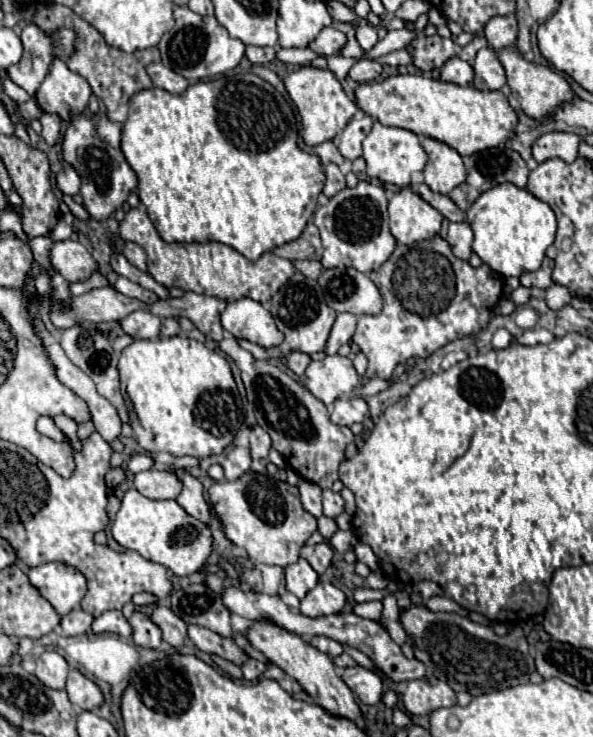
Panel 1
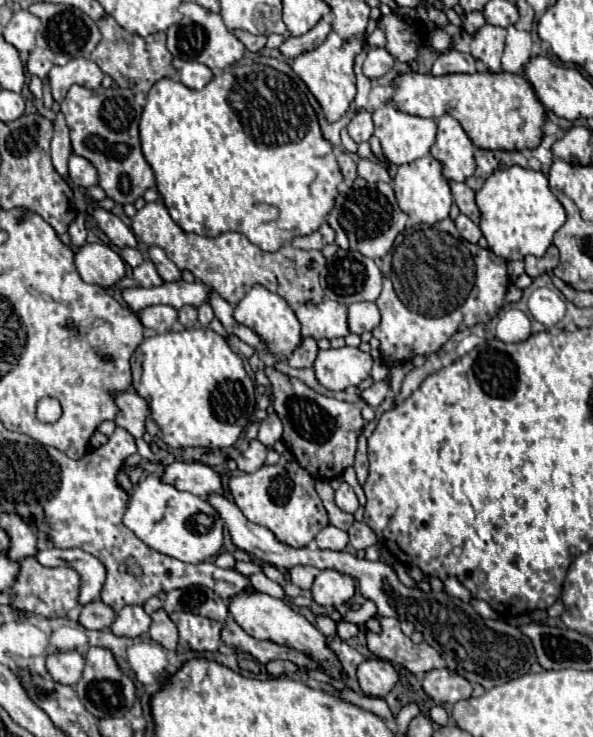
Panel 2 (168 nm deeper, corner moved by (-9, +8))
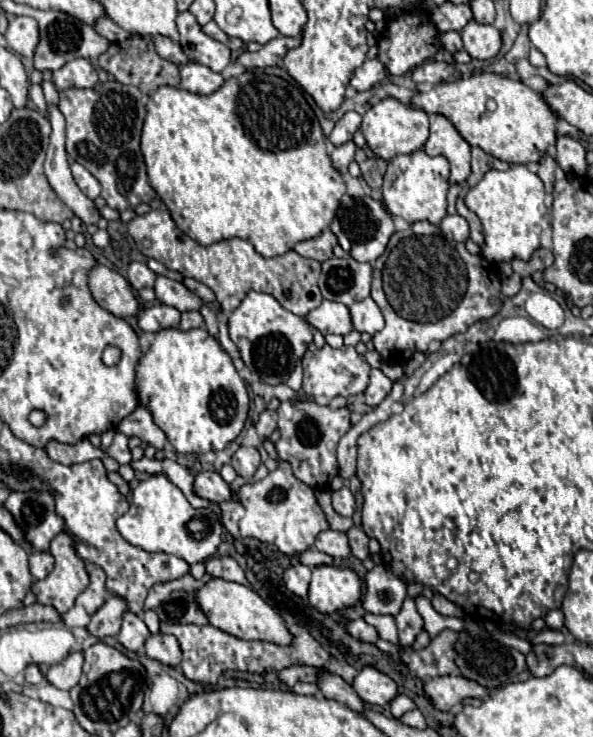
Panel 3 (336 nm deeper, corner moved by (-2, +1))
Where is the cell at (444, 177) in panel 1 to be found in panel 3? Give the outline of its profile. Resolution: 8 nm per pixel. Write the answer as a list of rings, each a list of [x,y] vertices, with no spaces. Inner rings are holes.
[[[435,115],[431,119],[431,135],[423,147],[423,151],[431,157],[435,155],[443,155],[449,165],[451,165],[451,173],[449,173],[449,183],[465,183],[465,179],[471,173],[471,147],[469,143],[457,133],[457,129],[453,127],[453,123],[449,119],[445,119],[443,115]]]

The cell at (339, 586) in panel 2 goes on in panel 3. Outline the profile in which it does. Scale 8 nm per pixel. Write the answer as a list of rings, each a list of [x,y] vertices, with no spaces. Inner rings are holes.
[[[321,565],[313,569],[313,579],[309,583],[309,603],[323,613],[335,613],[351,607],[361,599],[359,577],[341,567]]]

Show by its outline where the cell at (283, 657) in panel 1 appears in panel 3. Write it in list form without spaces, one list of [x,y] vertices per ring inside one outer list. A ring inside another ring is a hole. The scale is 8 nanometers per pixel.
[[[213,579],[199,593],[195,593],[195,597],[199,601],[199,607],[207,615],[209,623],[229,635],[235,635],[247,641],[269,641],[279,645],[291,643],[291,633],[285,625],[285,619],[279,615],[279,611],[275,611],[267,601],[263,601],[249,587],[243,587],[239,583],[231,583],[225,579]]]

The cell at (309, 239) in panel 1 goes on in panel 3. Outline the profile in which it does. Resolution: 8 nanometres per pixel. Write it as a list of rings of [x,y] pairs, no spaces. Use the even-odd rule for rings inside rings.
[[[323,231],[319,237],[313,237],[313,239],[297,243],[293,247],[293,251],[297,251],[303,257],[315,259],[315,261],[325,261],[325,259],[329,259],[333,255],[331,253],[333,245],[337,245],[335,235],[331,235],[331,231]]]

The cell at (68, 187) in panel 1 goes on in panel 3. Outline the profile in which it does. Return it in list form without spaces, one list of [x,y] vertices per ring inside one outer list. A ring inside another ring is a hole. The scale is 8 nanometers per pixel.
[[[71,163],[71,173],[73,173],[75,183],[79,185],[79,189],[81,189],[89,199],[95,199],[95,197],[99,195],[99,191],[101,191],[99,181],[97,181],[97,179],[95,179],[83,165],[79,165],[79,163]]]

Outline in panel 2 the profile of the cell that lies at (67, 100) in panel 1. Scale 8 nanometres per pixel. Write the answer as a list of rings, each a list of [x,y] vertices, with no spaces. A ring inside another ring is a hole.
[[[74,58],[64,66],[54,66],[50,70],[50,86],[54,100],[62,100],[70,86],[86,86],[90,90],[98,90],[100,82],[104,78],[104,72],[98,68],[96,62],[86,58]]]

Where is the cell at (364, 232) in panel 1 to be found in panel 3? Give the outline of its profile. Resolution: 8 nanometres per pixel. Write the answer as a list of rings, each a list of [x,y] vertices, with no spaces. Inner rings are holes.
[[[345,197],[335,213],[335,219],[331,221],[331,231],[335,233],[339,243],[341,243],[341,235],[349,241],[349,253],[355,261],[365,261],[373,265],[377,257],[385,251],[389,237],[395,233],[395,225],[381,201],[373,197],[363,197],[363,199]]]

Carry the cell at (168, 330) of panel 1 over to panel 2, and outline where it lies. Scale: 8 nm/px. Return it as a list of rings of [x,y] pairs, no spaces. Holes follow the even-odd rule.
[[[182,306],[180,310],[178,310],[178,320],[180,320],[180,324],[182,326],[186,326],[186,328],[194,328],[196,324],[198,324],[198,310],[194,308],[194,306]]]

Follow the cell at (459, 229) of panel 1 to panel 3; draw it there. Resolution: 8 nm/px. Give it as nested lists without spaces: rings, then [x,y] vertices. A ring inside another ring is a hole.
[[[447,215],[441,221],[441,231],[451,241],[465,243],[469,239],[469,225],[467,225],[467,221],[461,215]]]

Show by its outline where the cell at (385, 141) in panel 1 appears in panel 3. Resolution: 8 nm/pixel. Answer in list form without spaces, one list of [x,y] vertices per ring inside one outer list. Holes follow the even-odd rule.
[[[383,99],[363,115],[361,133],[365,135],[369,149],[377,157],[391,161],[391,159],[395,159],[395,155],[411,155],[411,153],[423,149],[427,135],[429,135],[429,117],[425,111],[413,109],[395,99]]]

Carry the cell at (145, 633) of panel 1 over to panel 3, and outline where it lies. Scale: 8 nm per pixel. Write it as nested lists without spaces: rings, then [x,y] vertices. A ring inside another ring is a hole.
[[[155,633],[147,639],[145,643],[145,653],[151,657],[151,659],[157,659],[165,665],[179,665],[181,661],[181,647],[179,647],[179,641],[173,637],[173,635],[165,635],[165,633]]]

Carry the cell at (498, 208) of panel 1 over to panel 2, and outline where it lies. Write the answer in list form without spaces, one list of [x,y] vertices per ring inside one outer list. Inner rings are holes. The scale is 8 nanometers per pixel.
[[[522,166],[496,170],[476,192],[476,204],[482,214],[480,230],[490,250],[506,260],[524,260],[524,256],[542,256],[552,244],[554,232],[566,222],[566,212],[550,192],[548,178],[542,172]]]

